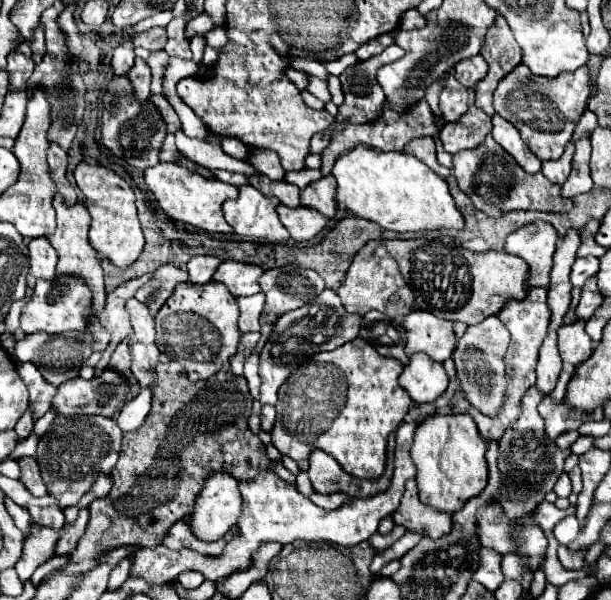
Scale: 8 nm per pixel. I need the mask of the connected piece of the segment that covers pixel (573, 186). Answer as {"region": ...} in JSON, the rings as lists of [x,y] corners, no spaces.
{"region":[[[582,134],[580,140],[576,142],[576,152],[572,160],[572,172],[568,180],[562,186],[562,196],[572,198],[576,194],[590,192],[593,188],[593,180],[590,172],[591,143],[590,134]]]}

